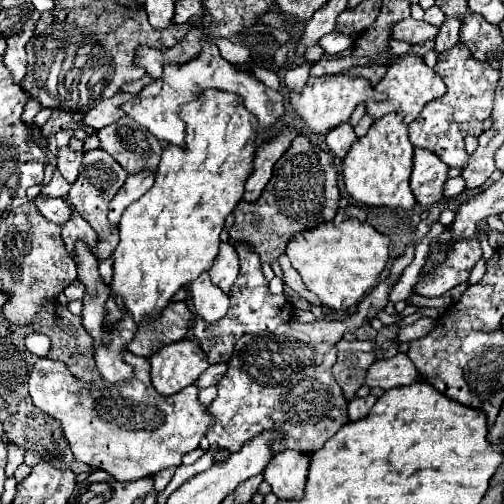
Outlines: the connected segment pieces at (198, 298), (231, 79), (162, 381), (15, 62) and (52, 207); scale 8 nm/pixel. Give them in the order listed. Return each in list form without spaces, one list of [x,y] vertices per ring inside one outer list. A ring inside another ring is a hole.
[[[207,271],[201,273],[189,287],[189,297],[193,301],[193,307],[195,307],[195,313],[199,317],[203,317],[207,323],[211,321],[219,321],[223,319],[223,315],[227,315],[227,309],[229,309],[229,297],[217,287],[211,283]]]
[[[203,43],[199,57],[193,57],[191,61],[183,65],[165,65],[163,75],[155,79],[153,83],[149,83],[147,87],[143,87],[141,93],[133,101],[127,101],[121,109],[131,119],[135,119],[139,125],[143,125],[149,133],[153,133],[159,141],[183,147],[185,145],[185,123],[179,117],[179,109],[183,103],[195,99],[205,89],[221,89],[221,91],[237,93],[243,99],[245,107],[251,113],[255,113],[255,117],[259,117],[261,129],[275,127],[275,123],[279,123],[279,117],[283,117],[283,103],[281,103],[283,95],[263,85],[255,75],[237,71],[229,61],[225,61],[219,55],[219,49],[215,43]]]
[[[181,339],[177,343],[163,345],[149,357],[151,383],[161,395],[175,395],[209,367],[207,355],[199,349],[197,341]]]
[[[35,15],[29,19],[29,23],[25,23],[25,27],[7,39],[7,53],[5,53],[5,65],[7,69],[11,71],[13,75],[13,81],[17,85],[23,83],[23,77],[27,73],[25,65],[27,65],[27,53],[25,53],[25,43],[33,37],[33,21],[35,21]]]
[[[37,195],[33,199],[35,207],[39,209],[39,213],[47,219],[47,221],[53,221],[57,225],[61,225],[61,221],[67,221],[67,213],[71,213],[67,209],[67,203],[63,199],[55,199],[55,197],[41,197]]]

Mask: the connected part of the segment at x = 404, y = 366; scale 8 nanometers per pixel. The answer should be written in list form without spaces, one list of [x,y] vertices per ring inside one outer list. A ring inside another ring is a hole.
[[[397,353],[395,357],[375,361],[367,369],[365,385],[391,389],[391,387],[401,387],[401,385],[411,385],[415,379],[419,379],[419,373],[415,373],[411,359],[405,353]]]

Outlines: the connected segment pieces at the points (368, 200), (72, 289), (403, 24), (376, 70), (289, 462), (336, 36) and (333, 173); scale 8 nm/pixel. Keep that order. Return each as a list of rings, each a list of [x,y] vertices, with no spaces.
[[[399,113],[383,115],[369,131],[359,137],[347,157],[343,159],[343,181],[347,193],[363,205],[385,205],[393,209],[413,209],[415,197],[409,189],[409,175],[413,169],[413,145],[409,141],[407,125]]]
[[[73,281],[73,283],[69,283],[69,285],[65,287],[65,291],[63,291],[63,293],[67,295],[67,299],[69,299],[69,301],[75,301],[75,299],[83,299],[85,289],[83,289],[83,285],[81,285],[79,281]]]
[[[407,17],[403,21],[397,21],[391,25],[391,37],[405,41],[405,43],[423,43],[427,39],[435,39],[439,33],[437,27],[429,25],[427,21],[417,21],[413,17]]]
[[[371,65],[371,67],[355,67],[351,71],[347,71],[347,75],[363,75],[371,81],[371,85],[377,85],[381,81],[381,77],[385,75],[387,71],[387,65]]]
[[[299,451],[279,453],[263,471],[265,481],[271,485],[279,499],[299,499],[305,489],[309,469],[309,455]]]
[[[331,31],[331,33],[327,33],[327,35],[323,35],[323,37],[319,39],[319,45],[323,47],[325,53],[337,55],[337,53],[345,51],[347,47],[351,47],[353,41],[351,41],[347,35],[339,33],[339,31]]]
[[[297,135],[293,145],[275,163],[273,177],[265,185],[261,197],[253,203],[241,201],[235,207],[235,225],[231,227],[231,239],[247,241],[261,261],[273,261],[285,253],[287,241],[303,229],[317,227],[333,221],[339,207],[337,169],[333,155],[315,147],[307,135]]]

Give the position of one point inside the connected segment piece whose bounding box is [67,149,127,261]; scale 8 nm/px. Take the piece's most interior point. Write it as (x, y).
(100, 177)

